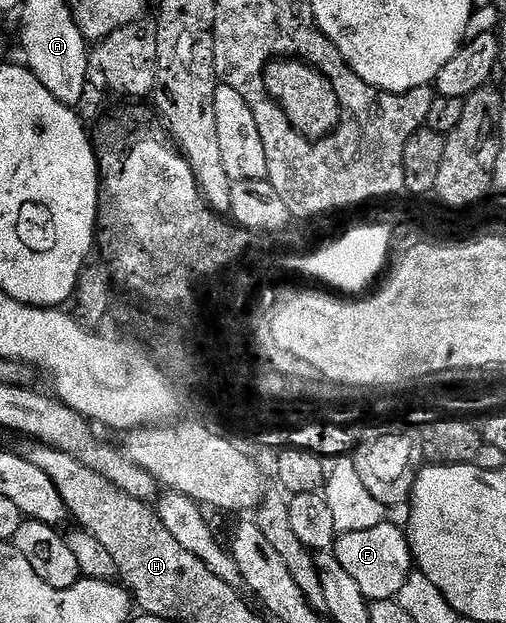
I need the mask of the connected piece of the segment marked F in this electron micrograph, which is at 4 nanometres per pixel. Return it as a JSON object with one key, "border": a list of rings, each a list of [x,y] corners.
{"border":[[[385,521],[373,529],[340,534],[333,544],[333,554],[341,565],[345,565],[349,577],[357,581],[357,586],[368,601],[395,599],[413,570],[407,532],[402,526],[394,527],[391,521]]]}

